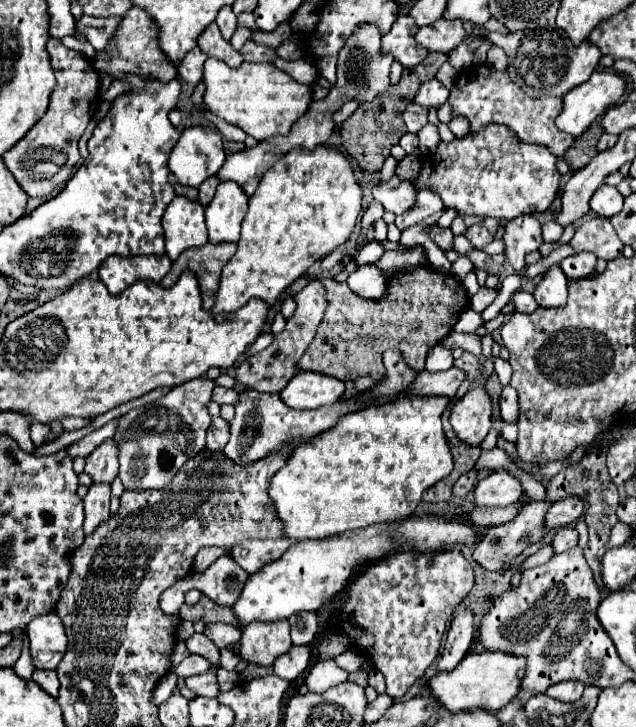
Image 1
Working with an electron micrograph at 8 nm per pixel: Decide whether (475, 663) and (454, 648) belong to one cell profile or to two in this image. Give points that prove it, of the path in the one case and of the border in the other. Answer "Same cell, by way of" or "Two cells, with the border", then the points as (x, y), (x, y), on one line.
Two cells, with the border (435, 670), (453, 670), (460, 663), (460, 660), (463, 660), (465, 657), (467, 657), (467, 653), (470, 652)

